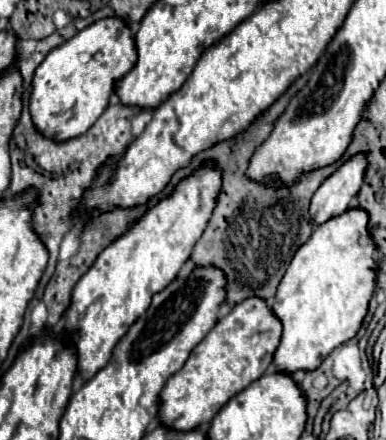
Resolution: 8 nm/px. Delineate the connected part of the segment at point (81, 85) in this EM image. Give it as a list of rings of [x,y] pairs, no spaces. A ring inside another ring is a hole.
[[[105,17],[55,47],[37,67],[31,91],[31,117],[37,129],[55,141],[85,133],[109,105],[115,83],[137,63],[137,45],[123,17]]]

